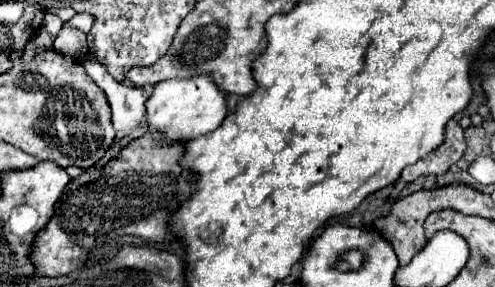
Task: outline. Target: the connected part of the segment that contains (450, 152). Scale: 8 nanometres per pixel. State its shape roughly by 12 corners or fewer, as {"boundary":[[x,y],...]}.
{"boundary":[[450,120],[442,146],[402,170],[412,182],[442,176],[466,150],[464,128]]}

